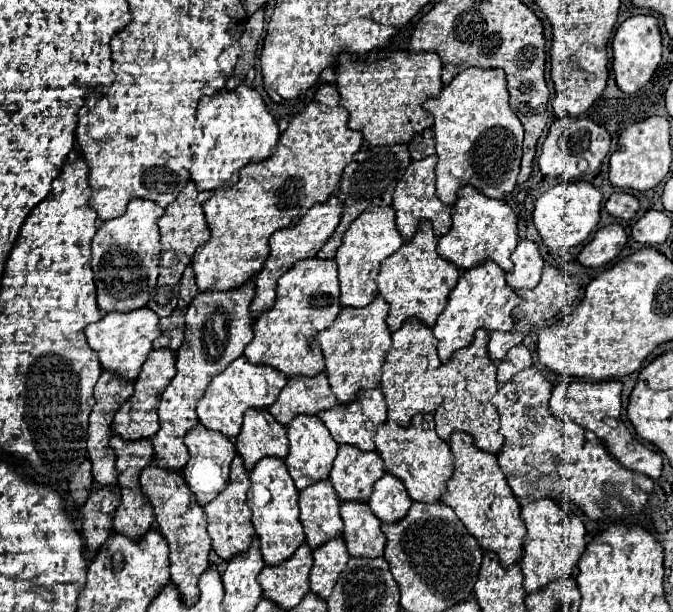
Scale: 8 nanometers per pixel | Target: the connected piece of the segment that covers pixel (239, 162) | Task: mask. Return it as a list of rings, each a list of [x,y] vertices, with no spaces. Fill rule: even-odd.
[[[240,81],[234,91],[214,93],[214,97],[202,97],[196,109],[196,139],[192,145],[190,179],[198,189],[216,189],[220,185],[232,185],[238,179],[238,171],[252,163],[270,157],[276,151],[278,125],[268,113],[262,95]]]

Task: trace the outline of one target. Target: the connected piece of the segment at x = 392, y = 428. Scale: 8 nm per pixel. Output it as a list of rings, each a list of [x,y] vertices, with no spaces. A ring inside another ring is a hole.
[[[418,413],[418,417],[404,427],[382,423],[374,433],[374,441],[384,459],[384,469],[404,483],[414,501],[440,501],[442,491],[446,491],[446,481],[452,475],[452,451],[434,431],[434,417],[430,413]]]

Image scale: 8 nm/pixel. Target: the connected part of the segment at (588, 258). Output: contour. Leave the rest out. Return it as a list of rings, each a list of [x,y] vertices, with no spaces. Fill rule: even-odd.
[[[606,225],[598,229],[588,245],[578,255],[578,261],[586,267],[602,267],[610,263],[626,245],[626,231],[622,225]]]

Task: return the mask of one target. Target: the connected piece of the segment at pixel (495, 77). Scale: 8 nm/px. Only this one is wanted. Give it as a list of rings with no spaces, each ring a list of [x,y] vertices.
[[[470,67],[458,73],[452,83],[444,85],[438,97],[428,97],[424,109],[434,115],[436,139],[436,195],[442,203],[452,205],[456,191],[464,185],[482,189],[484,195],[504,199],[514,185],[522,159],[524,129],[508,105],[510,93],[506,73],[500,69]]]

